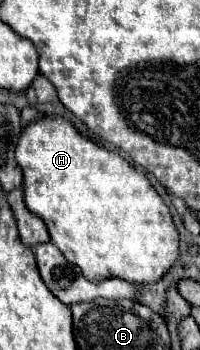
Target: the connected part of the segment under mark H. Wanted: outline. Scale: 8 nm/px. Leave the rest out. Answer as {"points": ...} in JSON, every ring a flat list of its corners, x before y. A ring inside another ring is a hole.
{"points":[[42,117,24,127,16,161,24,171,24,201,28,209,44,219,50,241,70,263,82,269,86,279,98,283,118,277,128,283,156,283,176,263,180,255,180,233,166,203,144,173,134,169,118,153,82,137,64,117]]}

